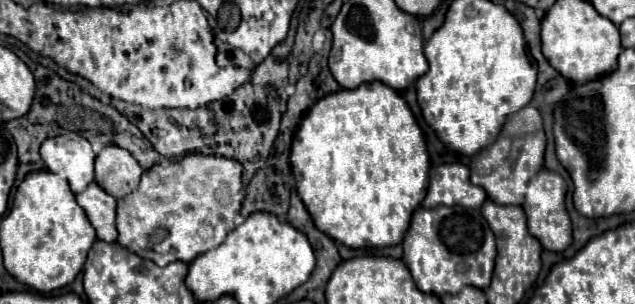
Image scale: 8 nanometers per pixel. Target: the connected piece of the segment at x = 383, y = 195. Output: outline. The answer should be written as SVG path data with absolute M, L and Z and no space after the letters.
M380 81L356 89L340 89L322 97L302 119L290 153L296 191L314 225L334 241L360 247L392 247L404 239L412 213L420 207L428 187L428 153L422 131L406 101Z

